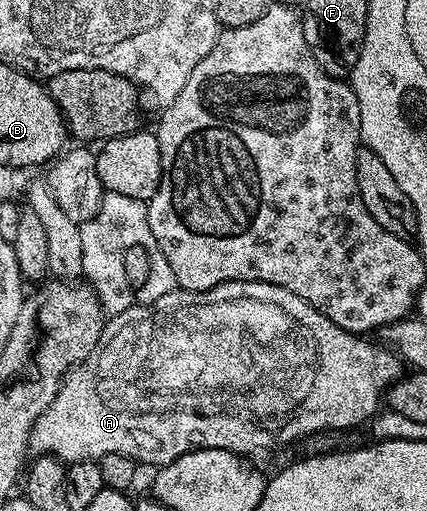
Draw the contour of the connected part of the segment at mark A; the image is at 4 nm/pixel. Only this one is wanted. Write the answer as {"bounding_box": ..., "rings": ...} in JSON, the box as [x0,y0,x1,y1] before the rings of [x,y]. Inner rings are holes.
{"bounding_box":[29,281,404,467],"rings":[[[225,281],[202,293],[190,289],[174,289],[170,294],[151,305],[134,303],[122,314],[109,318],[102,328],[100,339],[86,361],[67,373],[56,399],[36,419],[30,432],[29,452],[34,455],[56,457],[63,463],[72,461],[98,461],[104,455],[128,455],[143,466],[161,467],[180,459],[180,455],[193,449],[227,449],[239,455],[254,455],[261,449],[274,449],[301,437],[311,438],[316,433],[330,429],[350,429],[353,425],[365,426],[379,412],[380,398],[386,390],[403,376],[404,362],[393,349],[357,333],[349,333],[328,319],[314,305],[309,305],[300,295],[292,295],[284,287],[263,281]]]}

